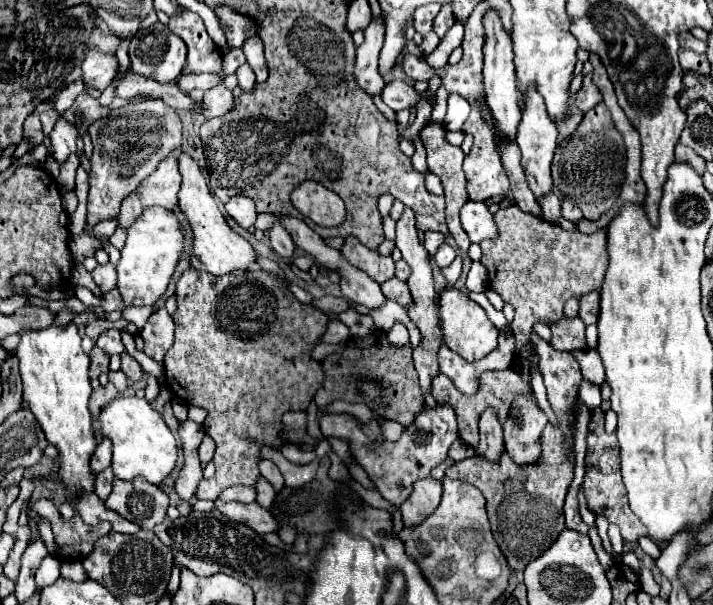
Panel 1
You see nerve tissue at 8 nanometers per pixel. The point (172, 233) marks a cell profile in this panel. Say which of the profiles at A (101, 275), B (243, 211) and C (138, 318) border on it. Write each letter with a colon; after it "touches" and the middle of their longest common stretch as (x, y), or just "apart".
A: touches (117, 277)
B: apart
C: touches (139, 305)

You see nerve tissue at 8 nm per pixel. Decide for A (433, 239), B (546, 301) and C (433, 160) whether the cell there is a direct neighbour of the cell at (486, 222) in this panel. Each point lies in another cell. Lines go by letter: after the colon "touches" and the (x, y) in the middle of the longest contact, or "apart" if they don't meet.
A: apart
B: touches (496, 231)
C: touches (461, 224)

